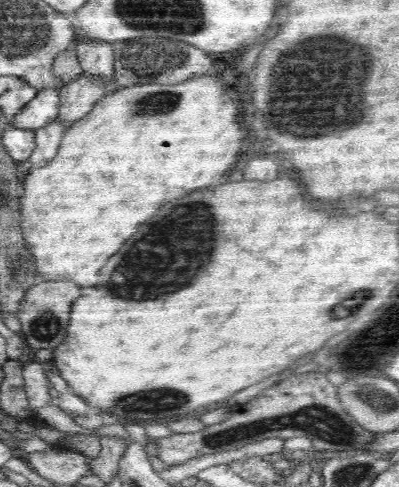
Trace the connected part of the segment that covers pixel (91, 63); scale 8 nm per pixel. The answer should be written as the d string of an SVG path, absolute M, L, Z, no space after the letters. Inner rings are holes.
M83 39L74 42L74 49L85 75L115 80L115 55L112 43Z

